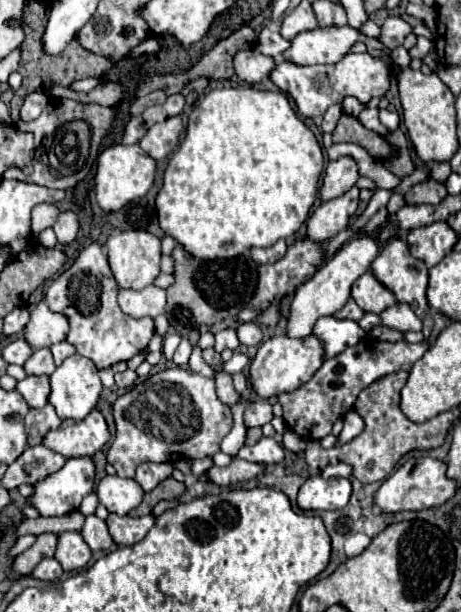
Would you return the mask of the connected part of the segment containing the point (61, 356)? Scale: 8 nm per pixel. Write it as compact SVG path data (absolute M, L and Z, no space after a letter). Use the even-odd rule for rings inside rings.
M61 342L61 344L53 344L51 346L51 352L53 352L53 358L55 358L55 364L61 366L61 362L69 356L75 354L75 348L69 344L69 342Z

